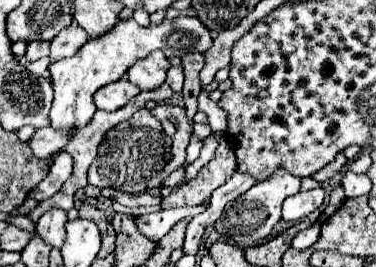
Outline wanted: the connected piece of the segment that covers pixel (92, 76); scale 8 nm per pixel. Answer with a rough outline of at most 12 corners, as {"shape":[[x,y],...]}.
{"shape":[[198,18],[118,24],[50,64],[52,126],[86,126],[94,92],[148,52],[206,52]]}

